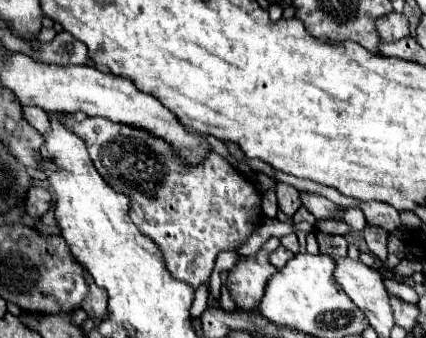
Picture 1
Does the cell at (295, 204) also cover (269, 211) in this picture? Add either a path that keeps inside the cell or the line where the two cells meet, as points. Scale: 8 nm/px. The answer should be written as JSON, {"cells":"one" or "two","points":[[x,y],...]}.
{"cells":"two","points":[[275,188],[276,197],[278,198],[278,207],[280,208],[280,210]]}

